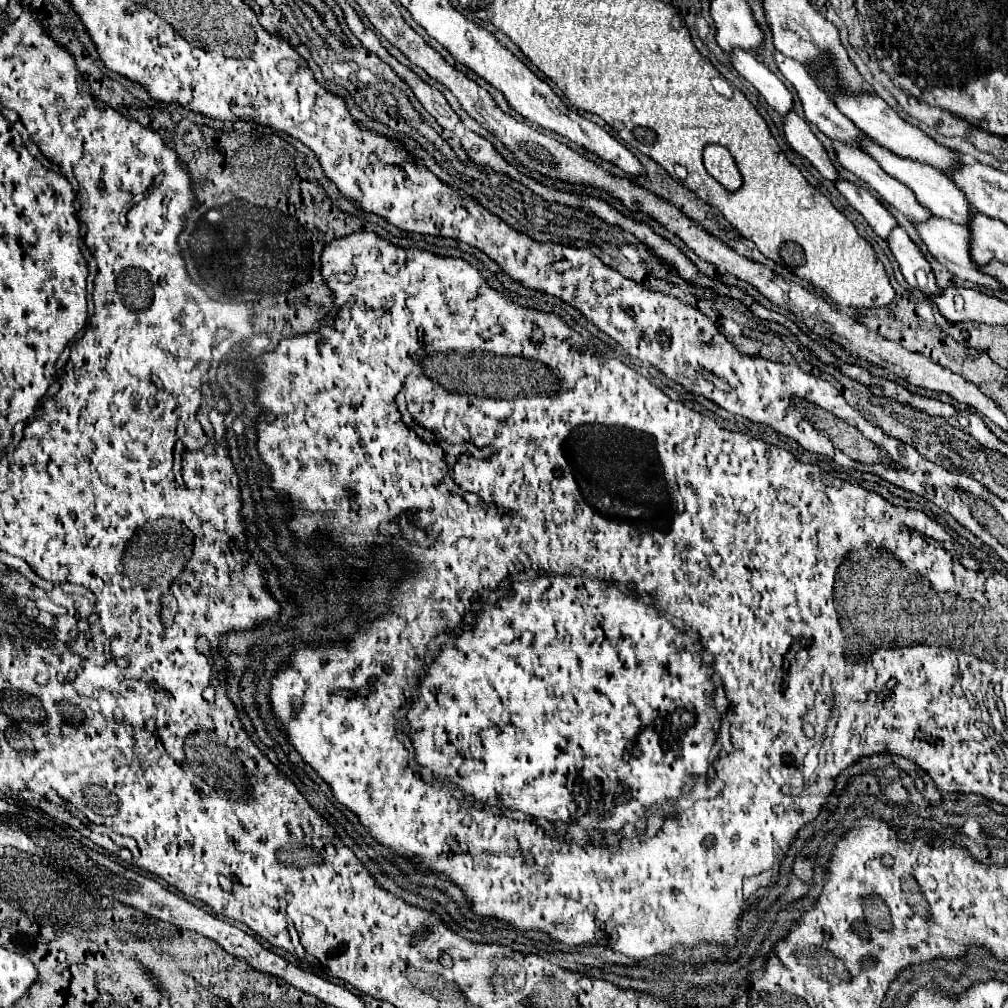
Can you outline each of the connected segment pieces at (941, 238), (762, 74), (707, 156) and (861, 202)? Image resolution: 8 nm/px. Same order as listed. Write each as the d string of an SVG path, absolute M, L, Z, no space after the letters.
M930 214L930 218L924 222L912 220L912 226L926 244L928 252L954 276L1000 290L996 282L984 278L984 274L972 266L972 258L968 258L968 230L964 226L934 214Z
M734 48L728 54L728 60L738 70L738 74L742 74L760 92L760 96L768 102L768 106L772 106L778 114L784 116L792 108L792 94L750 52L746 52L742 48Z
M710 144L704 148L704 166L708 170L708 174L718 180L726 190L734 192L742 186L742 176L734 164L734 160L730 158L728 150L724 150L718 144Z
M836 180L834 186L850 202L850 206L856 208L864 216L864 220L872 226L872 230L880 238L884 238L884 234L888 234L888 230L892 230L892 226L896 226L894 216L868 190L860 188L848 180Z

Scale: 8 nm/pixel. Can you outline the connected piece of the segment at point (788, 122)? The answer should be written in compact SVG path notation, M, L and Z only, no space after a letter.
M790 110L782 120L784 120L786 140L790 142L790 146L794 148L794 152L798 152L800 156L804 156L824 178L828 178L828 180L840 178L840 174L836 172L834 164L832 164L830 158L826 156L824 146L822 146L820 140L810 132L806 120L802 120L794 110Z

